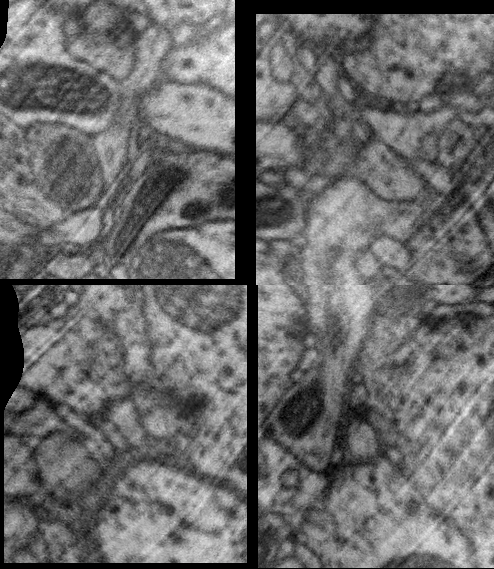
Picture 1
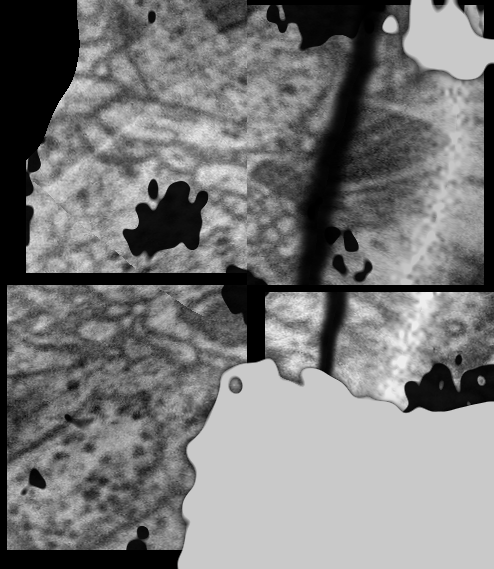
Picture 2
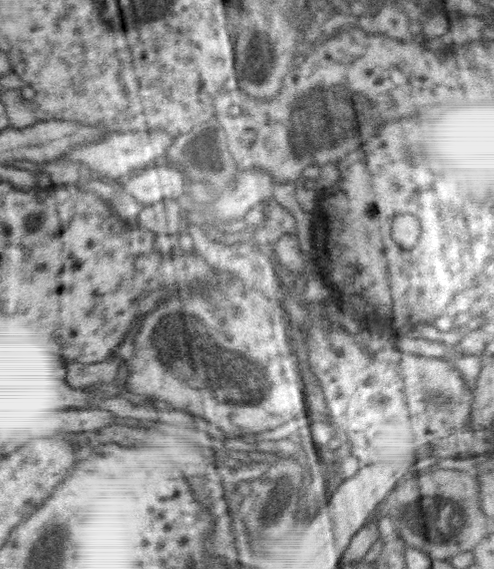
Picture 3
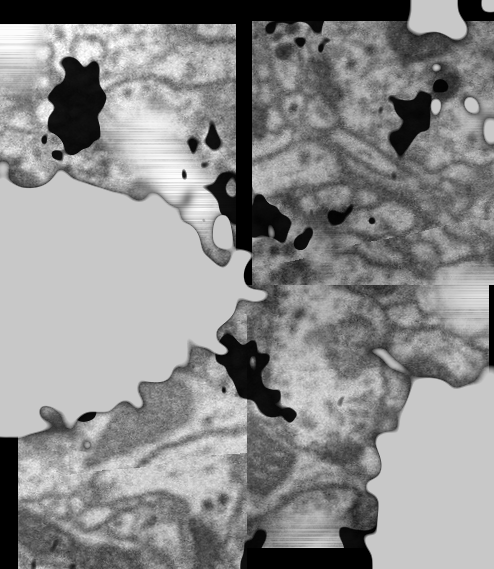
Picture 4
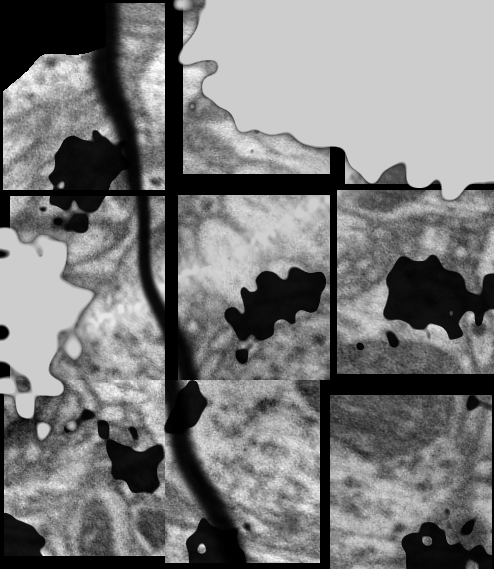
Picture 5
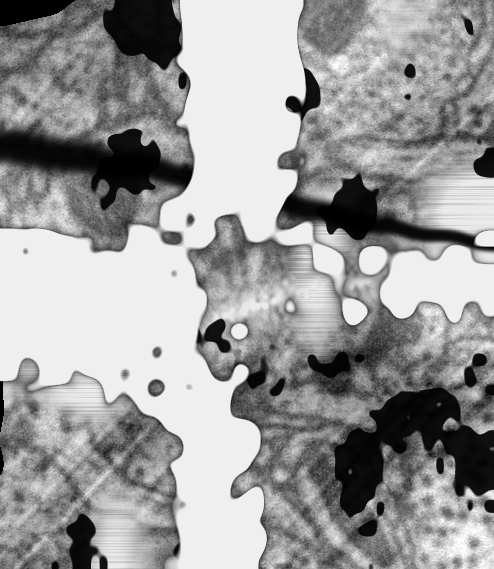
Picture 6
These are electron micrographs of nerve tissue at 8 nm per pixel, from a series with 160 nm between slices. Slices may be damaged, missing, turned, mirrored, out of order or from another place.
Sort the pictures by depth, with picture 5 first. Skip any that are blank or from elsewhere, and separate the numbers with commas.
5, 6, 3, 2, 4, 1

